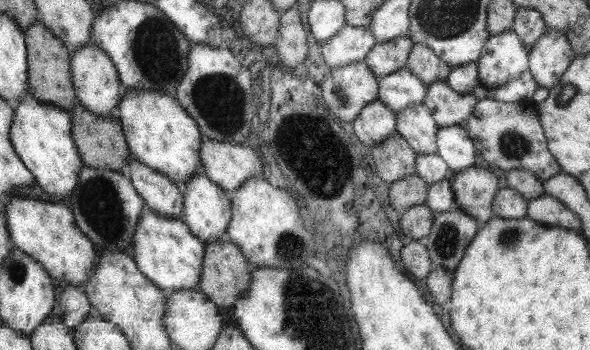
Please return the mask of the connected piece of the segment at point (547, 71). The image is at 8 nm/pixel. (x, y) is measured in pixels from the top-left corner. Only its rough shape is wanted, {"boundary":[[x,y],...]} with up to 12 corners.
{"boundary":[[546,30],[529,47],[528,71],[555,89],[573,61],[567,36]]}

